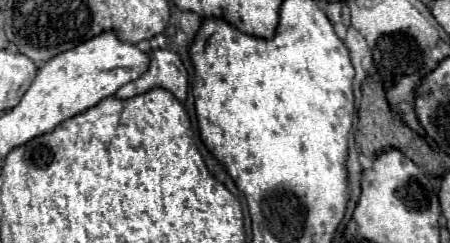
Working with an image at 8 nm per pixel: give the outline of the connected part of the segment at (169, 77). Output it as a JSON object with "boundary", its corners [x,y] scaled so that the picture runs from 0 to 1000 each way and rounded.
{"boundary":[[[336,206],[331,239],[336,239],[331,280],[304,329],[269,354],[256,379],[256,403],[296,403],[322,387],[327,370],[362,354],[367,370],[384,379],[389,403],[411,412],[420,337],[402,239],[380,206]]]}

